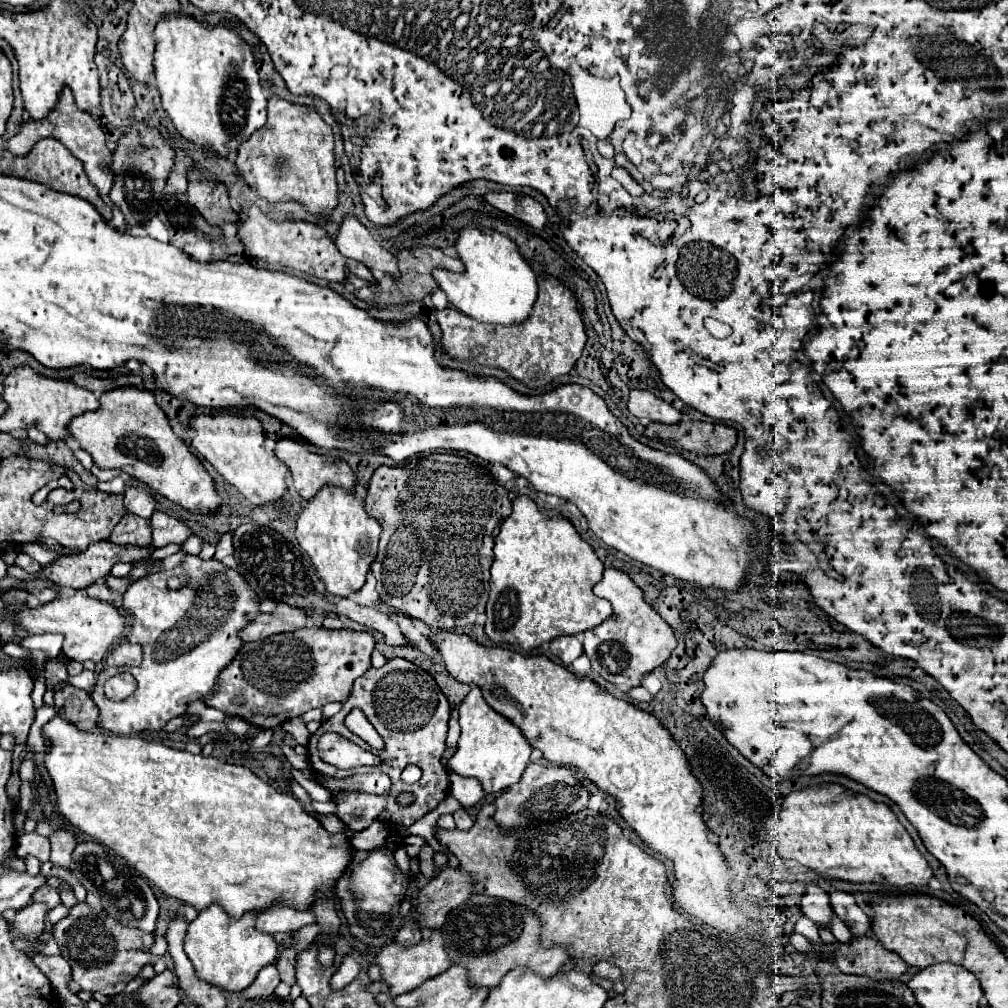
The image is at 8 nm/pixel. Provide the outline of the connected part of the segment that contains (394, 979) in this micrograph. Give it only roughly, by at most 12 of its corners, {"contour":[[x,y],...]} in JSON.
{"contour":[[440,931],[414,947],[376,955],[392,997],[412,991],[452,963]]}

